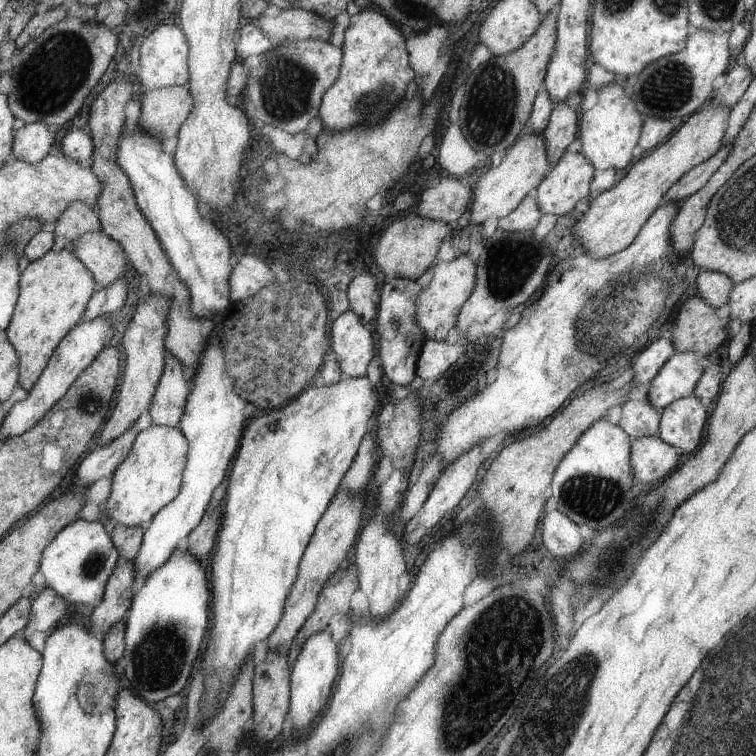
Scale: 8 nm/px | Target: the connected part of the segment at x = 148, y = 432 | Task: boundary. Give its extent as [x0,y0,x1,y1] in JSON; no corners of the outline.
[106,424,189,527]

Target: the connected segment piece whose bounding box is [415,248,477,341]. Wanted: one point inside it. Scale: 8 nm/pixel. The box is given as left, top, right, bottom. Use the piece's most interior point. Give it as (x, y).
(438, 304)

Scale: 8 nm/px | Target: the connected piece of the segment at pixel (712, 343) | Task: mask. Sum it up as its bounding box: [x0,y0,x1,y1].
[671,297,734,359]

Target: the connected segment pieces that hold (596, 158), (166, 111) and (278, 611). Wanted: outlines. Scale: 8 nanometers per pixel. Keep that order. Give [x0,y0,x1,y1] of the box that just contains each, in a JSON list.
[[577,82,644,171],[139,86,193,140],[199,375,378,724]]

